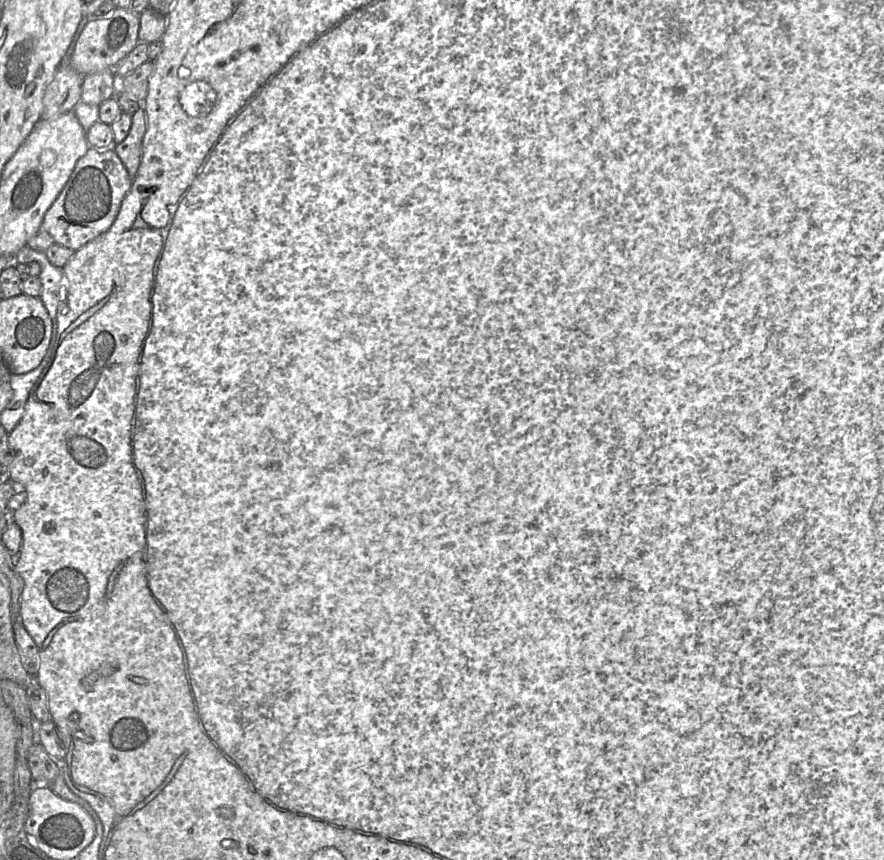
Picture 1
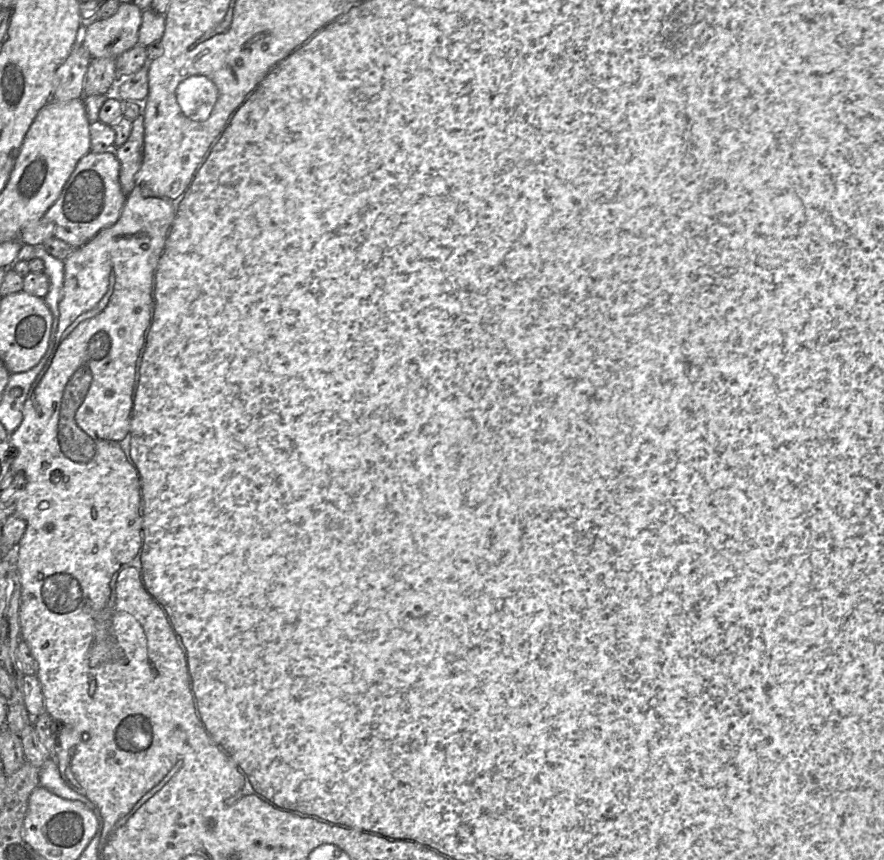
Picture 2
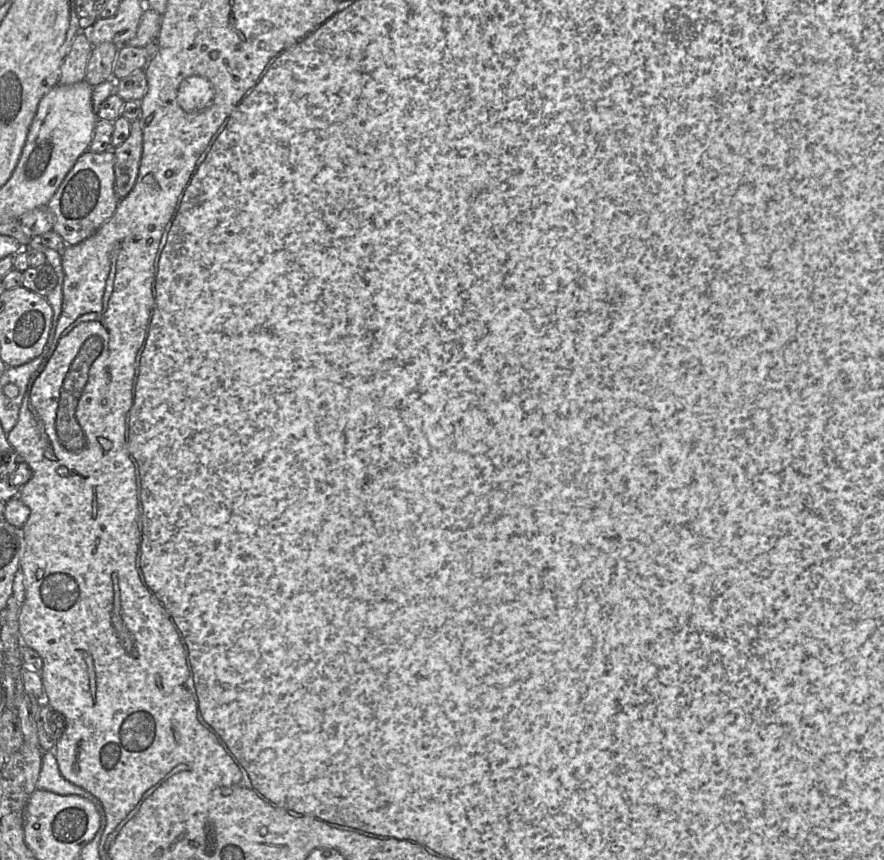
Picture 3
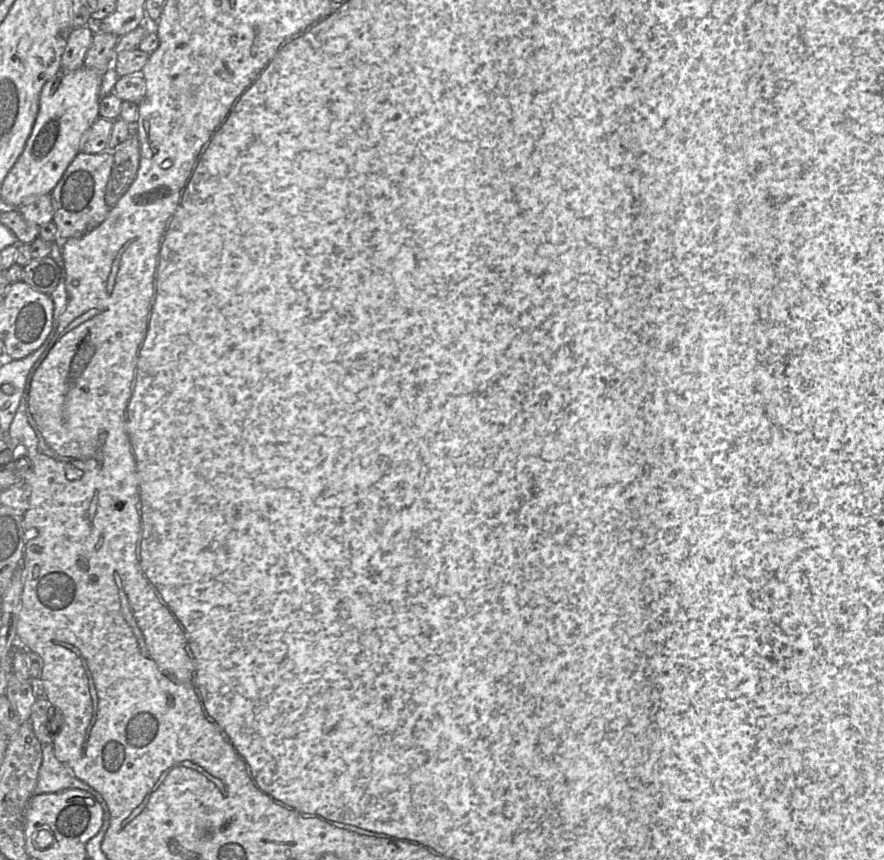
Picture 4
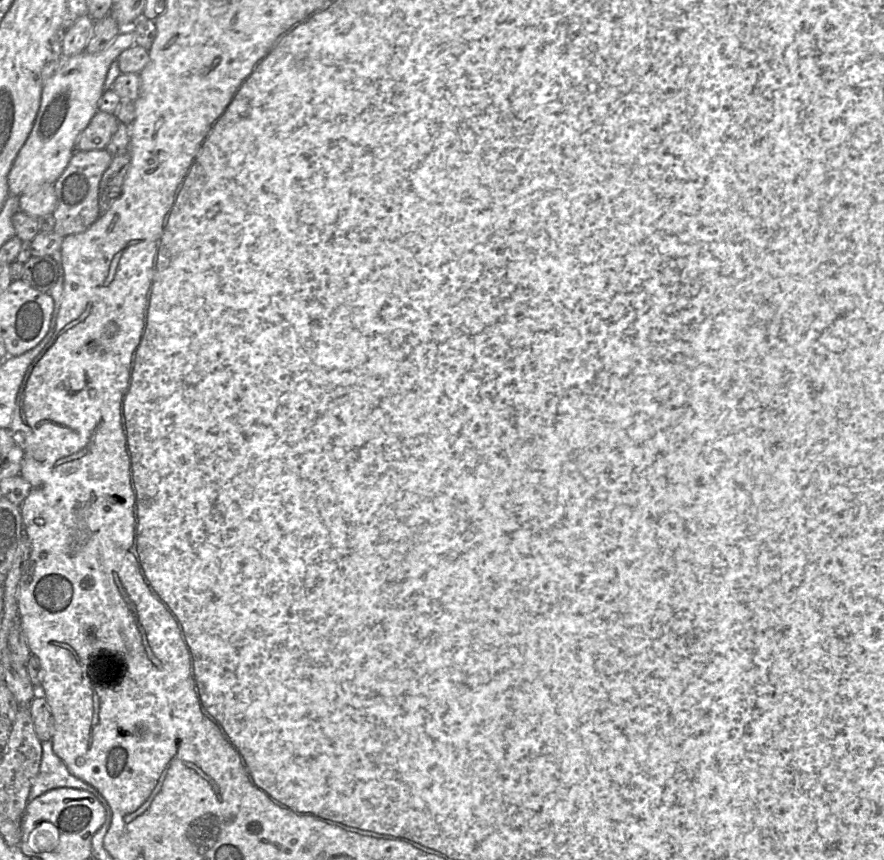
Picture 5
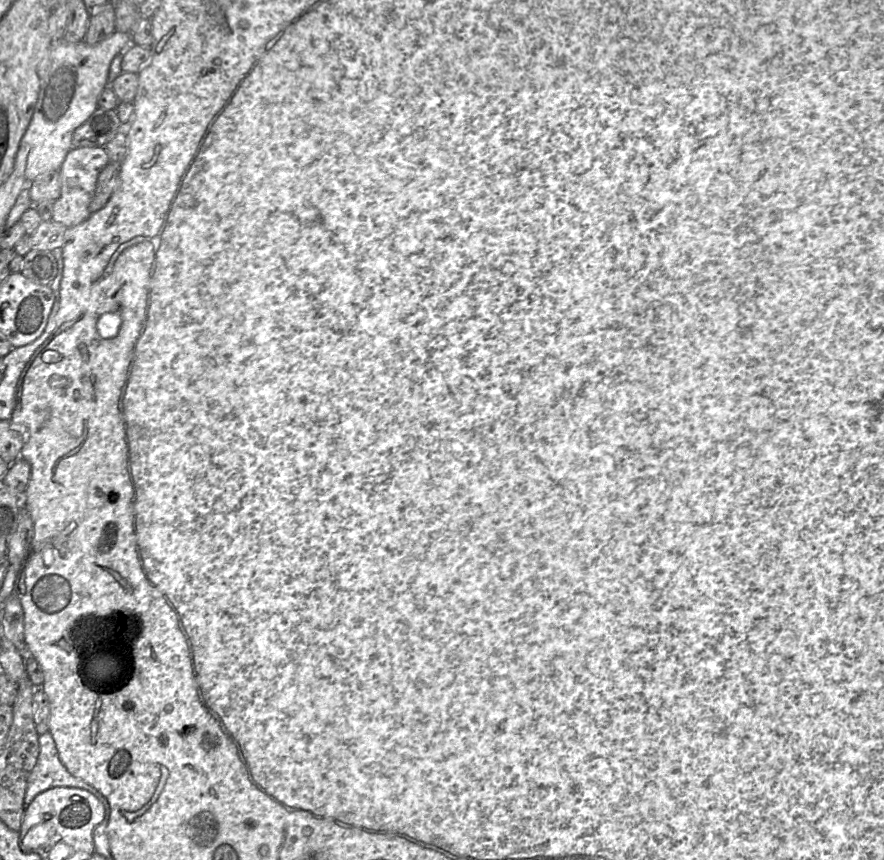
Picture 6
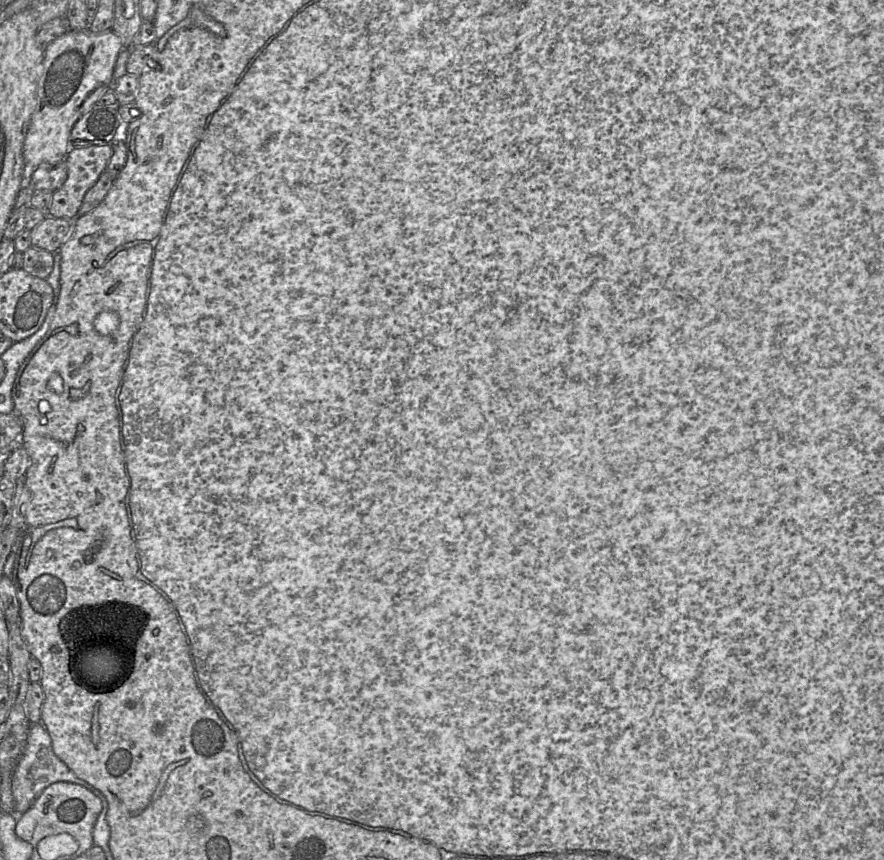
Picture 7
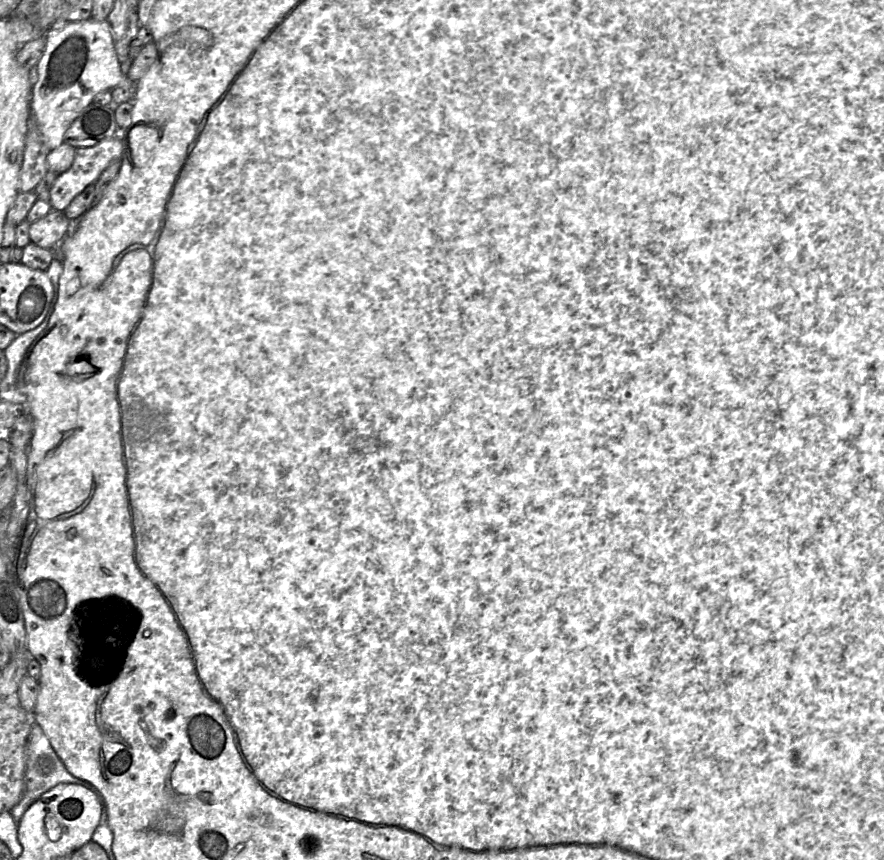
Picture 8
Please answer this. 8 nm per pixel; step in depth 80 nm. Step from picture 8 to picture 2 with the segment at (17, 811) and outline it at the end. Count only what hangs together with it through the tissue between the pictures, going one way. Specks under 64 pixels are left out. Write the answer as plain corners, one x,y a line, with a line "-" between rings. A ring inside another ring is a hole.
49,758
40,768
39,785
61,798
82,802
94,813
97,823
99,819
101,823
102,817
98,808
87,797
77,793
64,782
56,761
52,758

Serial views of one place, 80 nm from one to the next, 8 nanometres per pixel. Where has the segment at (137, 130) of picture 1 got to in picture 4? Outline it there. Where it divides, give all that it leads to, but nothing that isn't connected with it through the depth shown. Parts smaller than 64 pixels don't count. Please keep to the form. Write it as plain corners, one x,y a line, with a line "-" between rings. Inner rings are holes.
133,127
132,134
114,150
110,151
112,151
113,154
113,167
106,186
105,201
111,208
127,192
138,172
140,162
140,146
138,137
133,132

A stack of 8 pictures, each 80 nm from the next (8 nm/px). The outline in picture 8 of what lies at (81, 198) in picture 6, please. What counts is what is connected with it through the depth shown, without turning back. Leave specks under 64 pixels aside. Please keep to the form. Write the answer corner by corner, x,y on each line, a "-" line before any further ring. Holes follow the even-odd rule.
121,131
115,137
105,139
94,146
75,148
75,151
71,167
57,177
51,189
49,203
53,210
64,211
78,194
98,180
111,163
122,158
124,141
121,138

